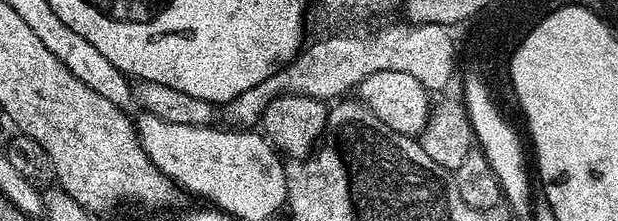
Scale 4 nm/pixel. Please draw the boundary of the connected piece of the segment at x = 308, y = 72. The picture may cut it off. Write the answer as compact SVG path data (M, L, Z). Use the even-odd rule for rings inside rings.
M432 22L404 25L377 30L373 35L365 34L362 38L321 38L310 46L308 43L293 61L279 72L267 76L263 84L255 84L255 88L247 88L247 92L239 92L235 100L224 103L225 118L229 121L226 123L239 130L253 130L260 123L267 104L283 96L302 94L322 100L337 100L375 72L407 72L407 76L415 76L415 80L430 92L443 89L453 78L453 34L446 27Z

